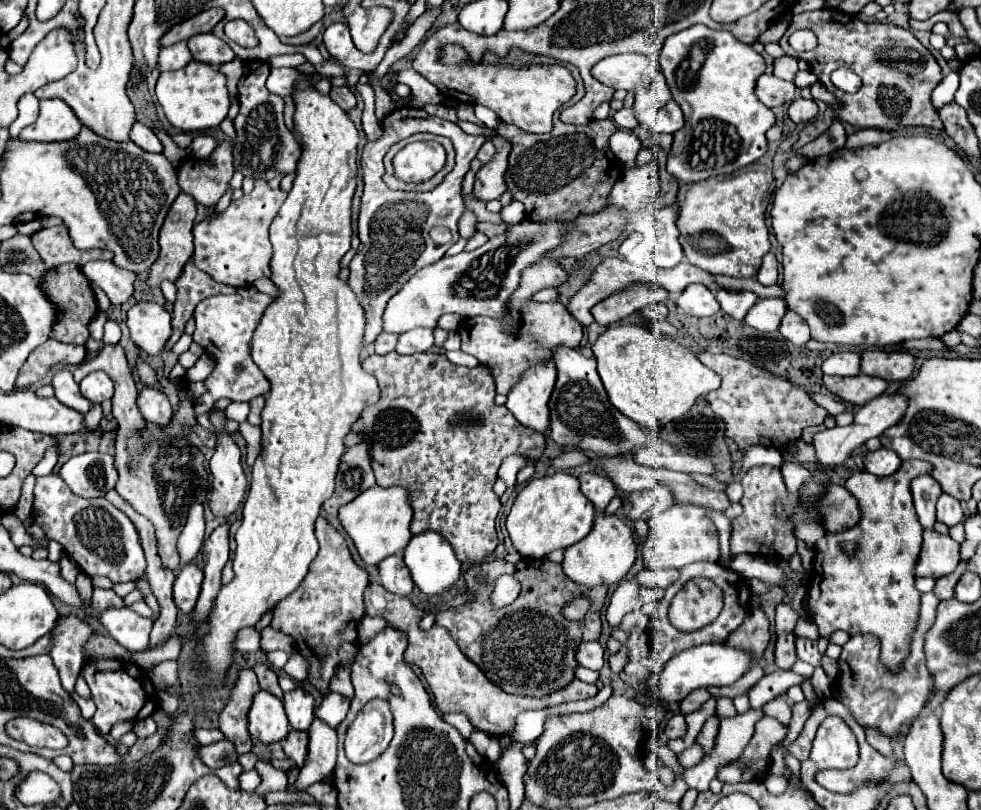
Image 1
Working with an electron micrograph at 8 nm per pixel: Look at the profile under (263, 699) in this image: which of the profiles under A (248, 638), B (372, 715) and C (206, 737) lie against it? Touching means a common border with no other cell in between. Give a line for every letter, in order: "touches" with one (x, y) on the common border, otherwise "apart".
A: apart
B: apart
C: apart

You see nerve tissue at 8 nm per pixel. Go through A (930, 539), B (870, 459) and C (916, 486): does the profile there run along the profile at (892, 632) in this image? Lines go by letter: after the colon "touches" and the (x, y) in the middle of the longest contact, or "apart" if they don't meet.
A: touches (919, 553)
B: touches (883, 476)
C: touches (912, 498)

